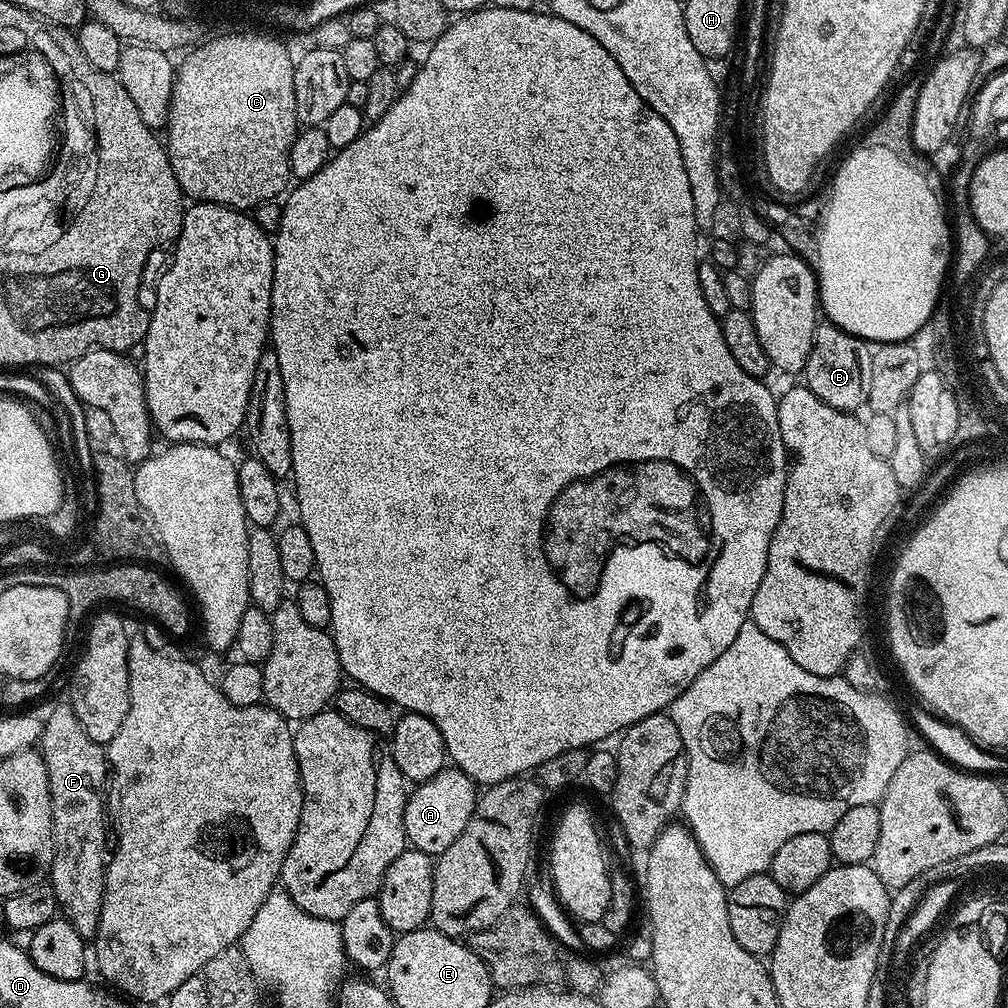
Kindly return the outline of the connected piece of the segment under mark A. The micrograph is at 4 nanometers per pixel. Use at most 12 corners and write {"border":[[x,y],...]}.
{"border":[[445,766],[408,792],[407,843],[437,857],[466,830],[478,785]]}

